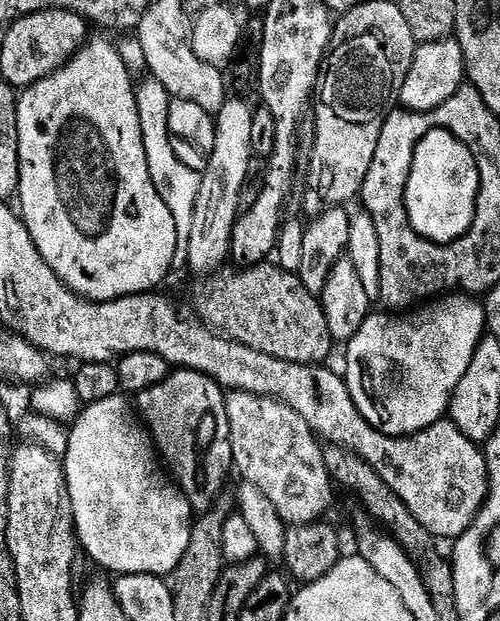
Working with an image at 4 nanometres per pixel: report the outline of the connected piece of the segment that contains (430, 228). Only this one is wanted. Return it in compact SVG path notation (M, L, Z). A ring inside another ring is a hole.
M430 127L430 135L426 139L416 139L410 149L406 177L412 177L406 215L412 217L418 235L430 235L432 239L438 239L442 249L446 249L454 245L454 239L468 234L476 183L484 181L474 153L466 152L466 147L455 141L450 131Z

